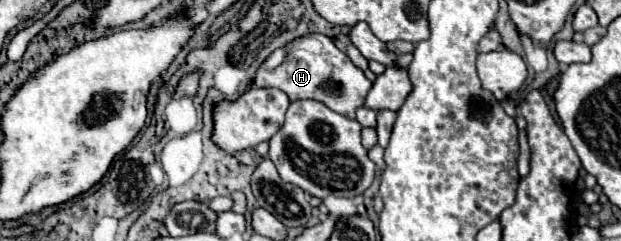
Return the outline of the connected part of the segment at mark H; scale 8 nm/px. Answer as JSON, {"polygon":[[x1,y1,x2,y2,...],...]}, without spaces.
{"polygon":[[306,34,300,38,294,38,286,46,274,50,258,68,254,86,260,88,280,88,288,94,288,98,304,100,312,98,318,102,324,102,330,110,354,118,356,108,364,104,368,90,372,88,372,82,364,76,360,68,356,68,348,56,336,48,334,40,324,34]]}

